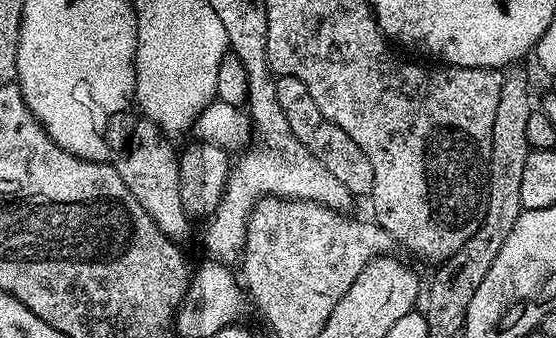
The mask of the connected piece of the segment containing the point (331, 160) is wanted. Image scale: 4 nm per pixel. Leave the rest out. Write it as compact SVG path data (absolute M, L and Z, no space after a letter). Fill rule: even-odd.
M278 76L276 81L275 94L279 98L279 106L283 106L287 126L291 126L291 134L295 134L295 138L303 142L307 150L311 150L314 158L323 162L323 166L327 166L327 170L331 170L331 174L335 174L335 178L339 178L339 182L347 186L347 190L353 197L372 197L375 170L371 166L371 158L367 158L367 154L363 154L363 150L359 150L359 146L355 146L355 142L351 142L351 138L347 138L347 134L343 134L343 130L335 126L335 122L323 118L323 110L315 106L315 98L307 94L307 86L303 86L299 78Z

